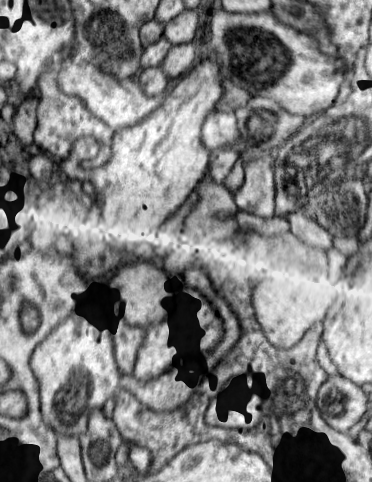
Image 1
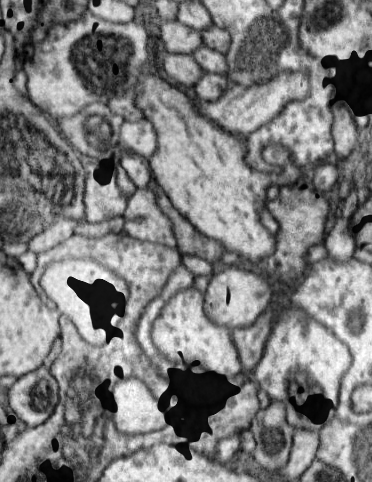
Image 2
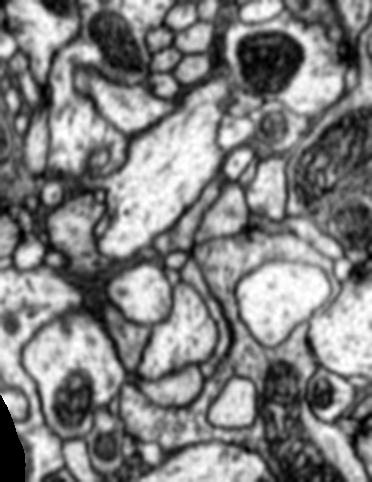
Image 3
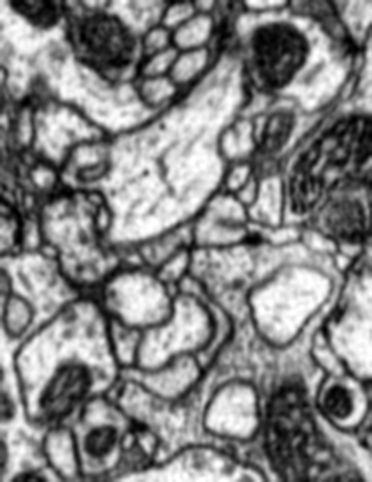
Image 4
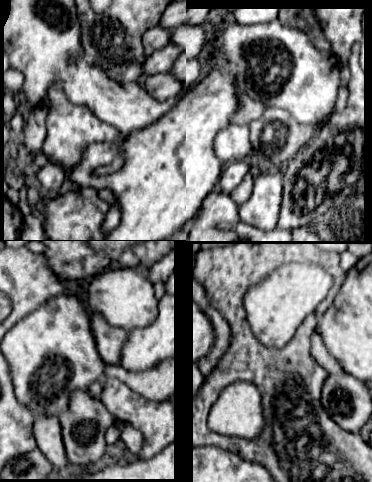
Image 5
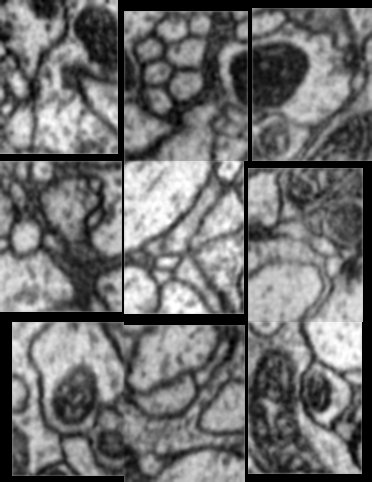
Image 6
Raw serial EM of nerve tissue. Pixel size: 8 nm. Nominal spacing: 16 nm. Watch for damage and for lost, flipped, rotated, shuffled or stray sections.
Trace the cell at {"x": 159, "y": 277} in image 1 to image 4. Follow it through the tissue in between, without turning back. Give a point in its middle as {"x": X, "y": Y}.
{"x": 138, "y": 298}

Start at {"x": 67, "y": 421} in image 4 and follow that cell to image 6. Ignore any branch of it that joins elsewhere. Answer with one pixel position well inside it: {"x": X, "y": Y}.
{"x": 79, "y": 365}

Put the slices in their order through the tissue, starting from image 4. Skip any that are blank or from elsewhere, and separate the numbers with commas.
4, 5, 1, 2, 3, 6

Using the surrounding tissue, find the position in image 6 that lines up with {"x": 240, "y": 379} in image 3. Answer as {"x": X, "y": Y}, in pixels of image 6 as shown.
{"x": 237, "y": 382}

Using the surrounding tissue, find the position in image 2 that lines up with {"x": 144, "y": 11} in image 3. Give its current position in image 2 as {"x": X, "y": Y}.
{"x": 231, "y": 10}

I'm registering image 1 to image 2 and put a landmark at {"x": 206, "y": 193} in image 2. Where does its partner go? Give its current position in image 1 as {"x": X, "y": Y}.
{"x": 148, "y": 190}

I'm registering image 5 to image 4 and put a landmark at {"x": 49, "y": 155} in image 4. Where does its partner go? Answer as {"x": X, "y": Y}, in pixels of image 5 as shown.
{"x": 59, "y": 154}

